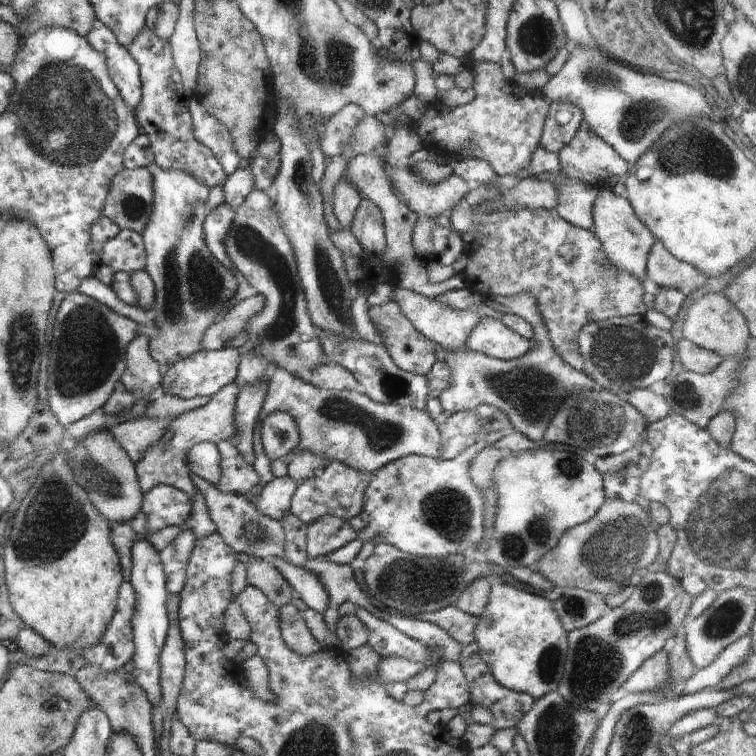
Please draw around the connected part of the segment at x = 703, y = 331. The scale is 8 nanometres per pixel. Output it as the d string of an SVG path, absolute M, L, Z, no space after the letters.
M707 293L687 306L682 336L696 346L718 353L722 358L742 357L753 342L744 315L722 293Z

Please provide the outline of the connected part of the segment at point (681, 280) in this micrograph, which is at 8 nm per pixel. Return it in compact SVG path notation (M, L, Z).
M656 241L647 258L647 278L662 288L676 289L690 296L708 277L694 266L674 258L662 242Z

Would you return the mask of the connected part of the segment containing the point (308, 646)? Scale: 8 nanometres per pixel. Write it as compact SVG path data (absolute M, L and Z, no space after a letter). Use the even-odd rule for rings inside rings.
M294 605L279 608L281 635L286 646L299 655L312 656L321 648L321 644L312 636L304 617Z

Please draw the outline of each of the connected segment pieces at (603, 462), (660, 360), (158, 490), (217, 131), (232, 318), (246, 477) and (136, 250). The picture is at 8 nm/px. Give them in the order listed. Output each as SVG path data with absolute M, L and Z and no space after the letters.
M645 438L619 455L598 457L593 464L603 476L605 496L629 503L639 494L640 477L649 469L653 448Z
M644 315L610 317L588 323L578 335L579 351L584 357L582 371L596 384L612 390L614 394L624 390L628 392L630 388L646 388L671 374L677 348L672 336L670 331L660 330L650 324Z
M156 485L154 488L143 493L141 511L148 519L149 528L142 536L147 538L148 533L164 527L171 527L172 525L182 526L190 518L192 509L193 503L185 492L170 485Z
M194 96L188 100L188 111L191 114L192 134L195 139L209 148L220 161L224 172L231 175L238 168L241 156L234 150L228 129L204 110Z
M257 293L232 305L216 323L208 327L201 343L202 350L217 351L224 348L228 341L244 330L248 319L262 310L264 303L264 295Z
M220 441L216 446L221 456L221 477L218 484L215 485L220 492L241 494L247 498L261 481L259 474L253 465L245 461L239 450L230 441Z
M120 229L114 238L101 243L90 240L87 249L96 257L97 264L108 266L114 273L118 271L133 273L145 268L146 251L142 235L132 229Z

